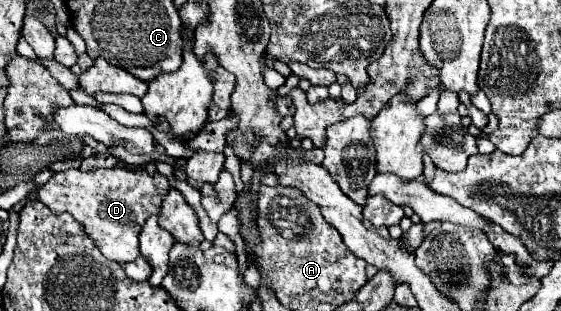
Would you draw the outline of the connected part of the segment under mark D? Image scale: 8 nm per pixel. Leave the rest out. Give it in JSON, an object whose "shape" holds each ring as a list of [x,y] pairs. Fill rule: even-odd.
{"shape":[[[120,166],[96,168],[90,172],[82,172],[80,168],[76,168],[55,173],[44,186],[38,188],[38,200],[56,214],[70,212],[106,258],[126,264],[140,256],[140,230],[152,214],[160,212],[168,190],[168,178],[158,172],[150,176],[146,170],[134,172],[130,168]]]}

